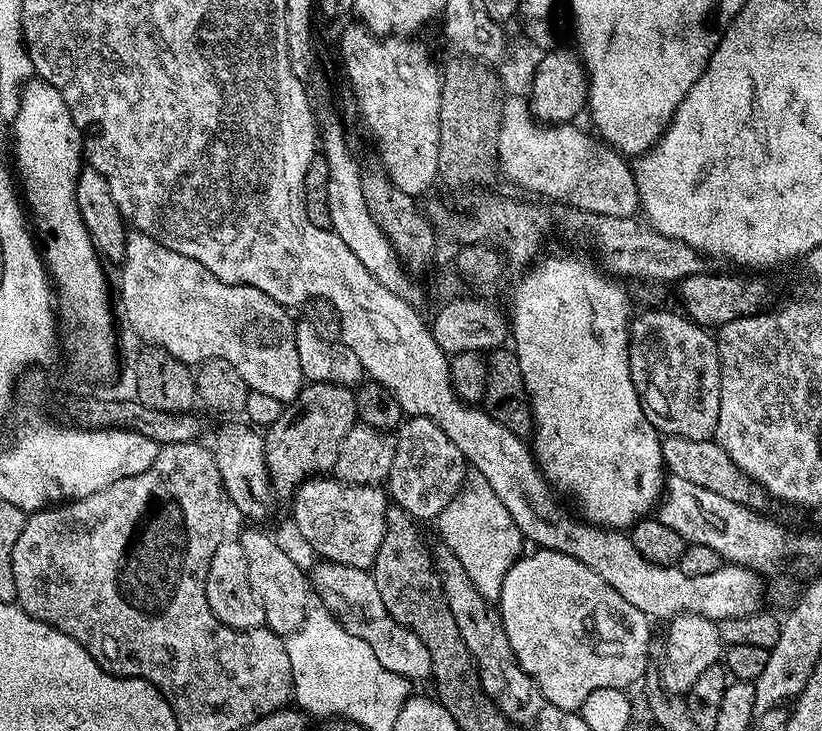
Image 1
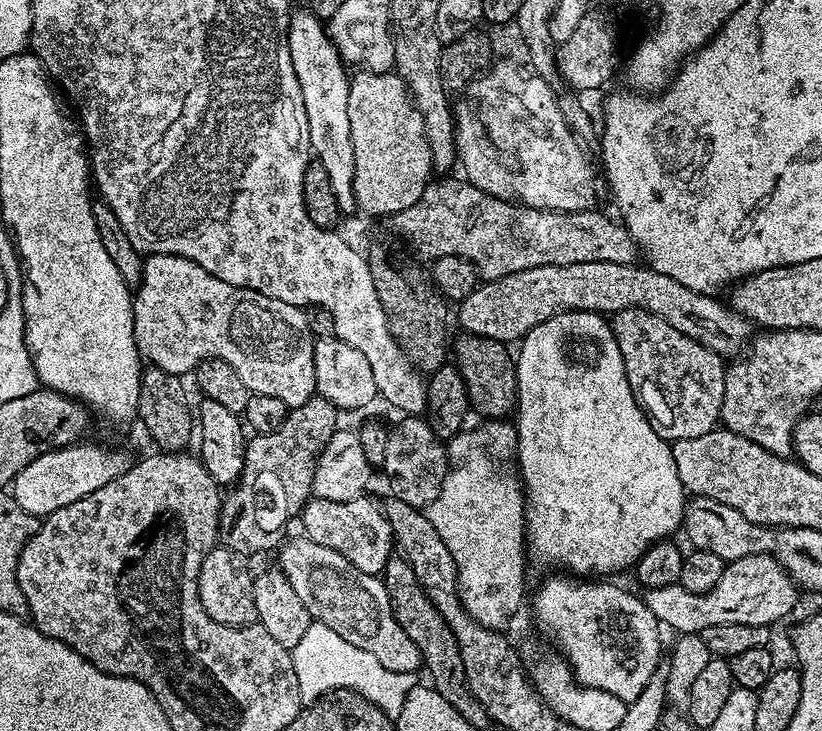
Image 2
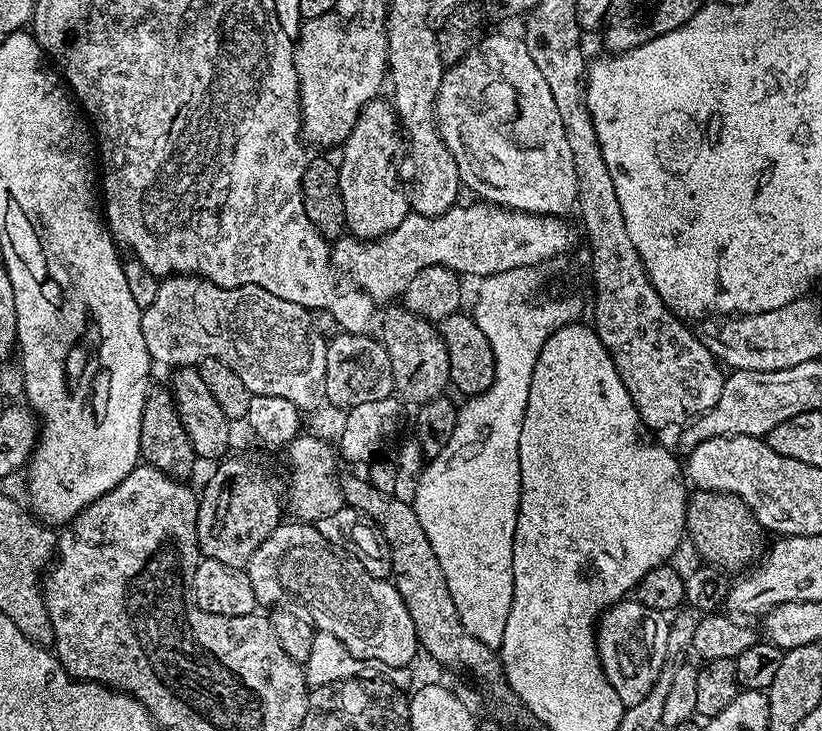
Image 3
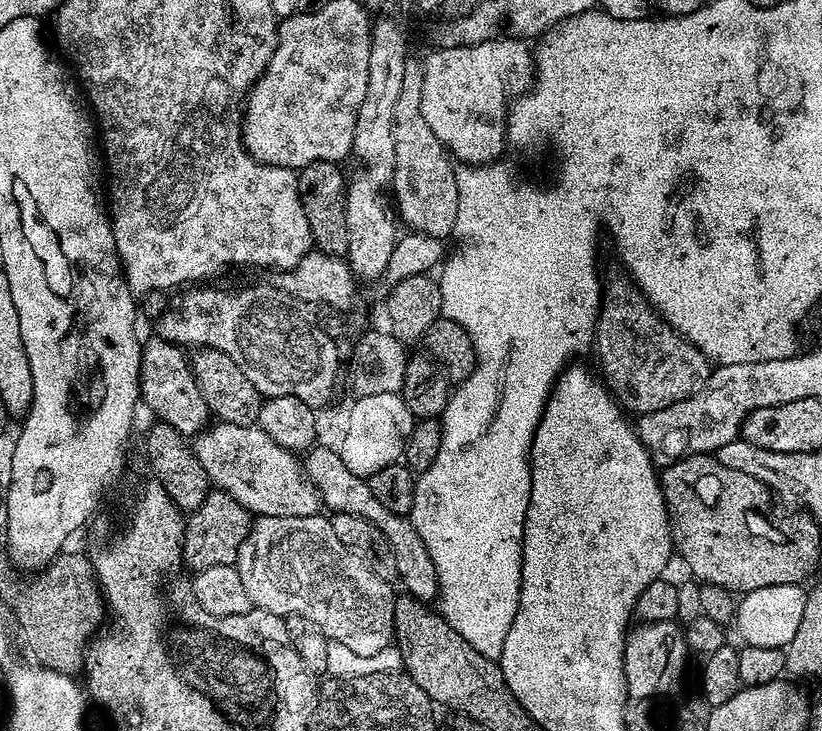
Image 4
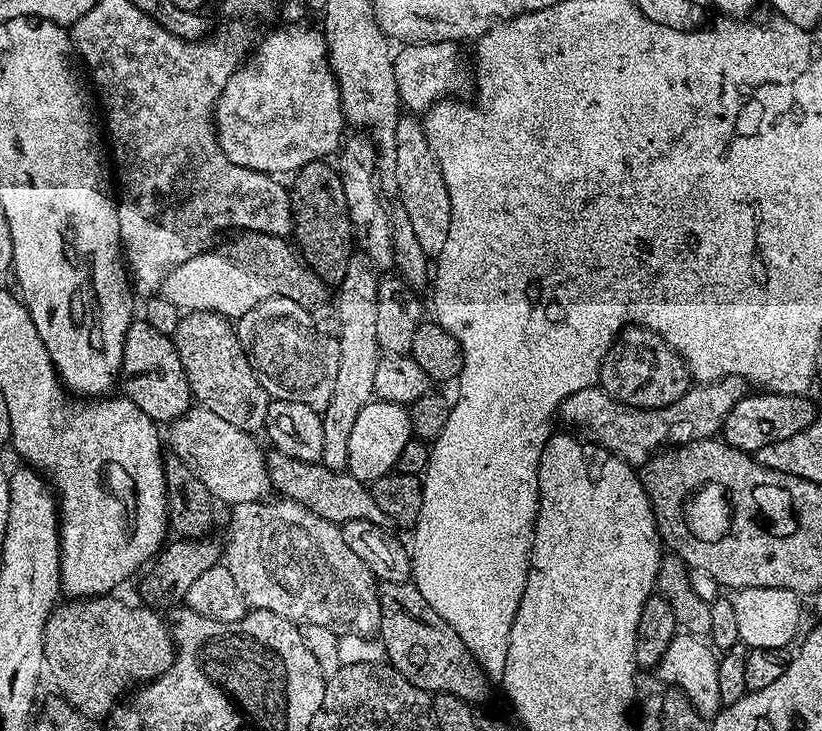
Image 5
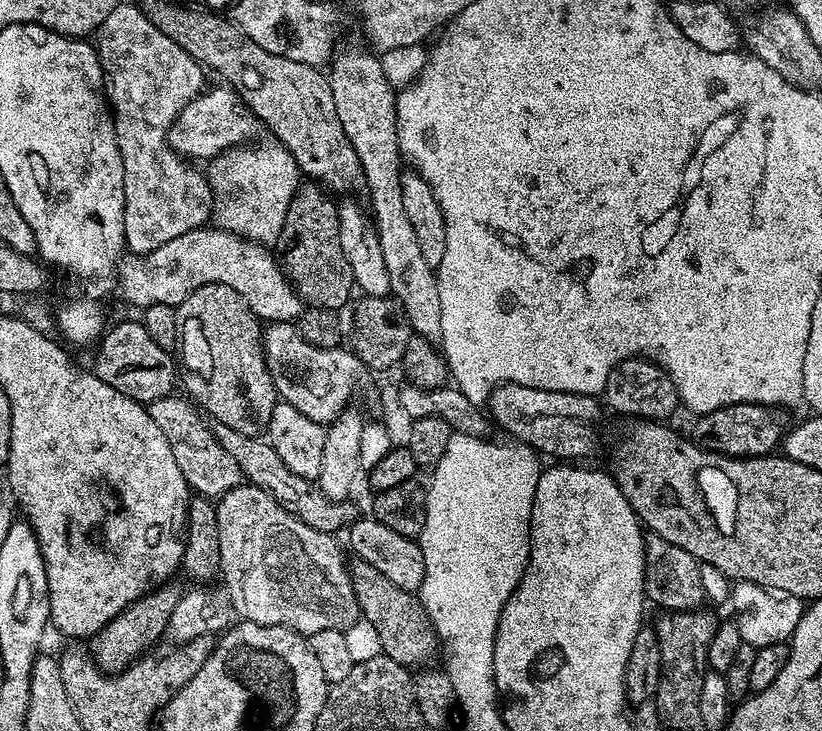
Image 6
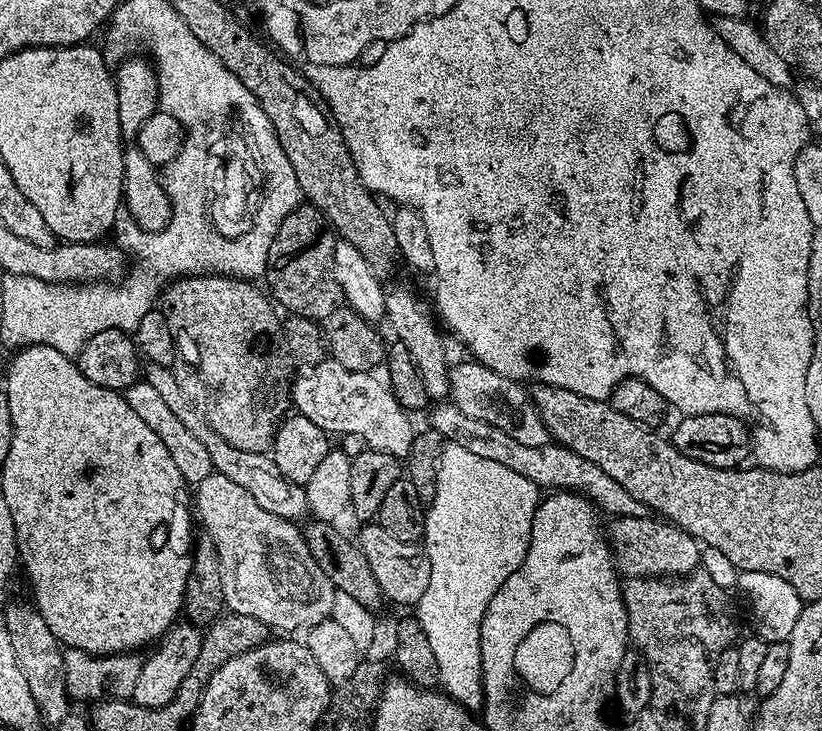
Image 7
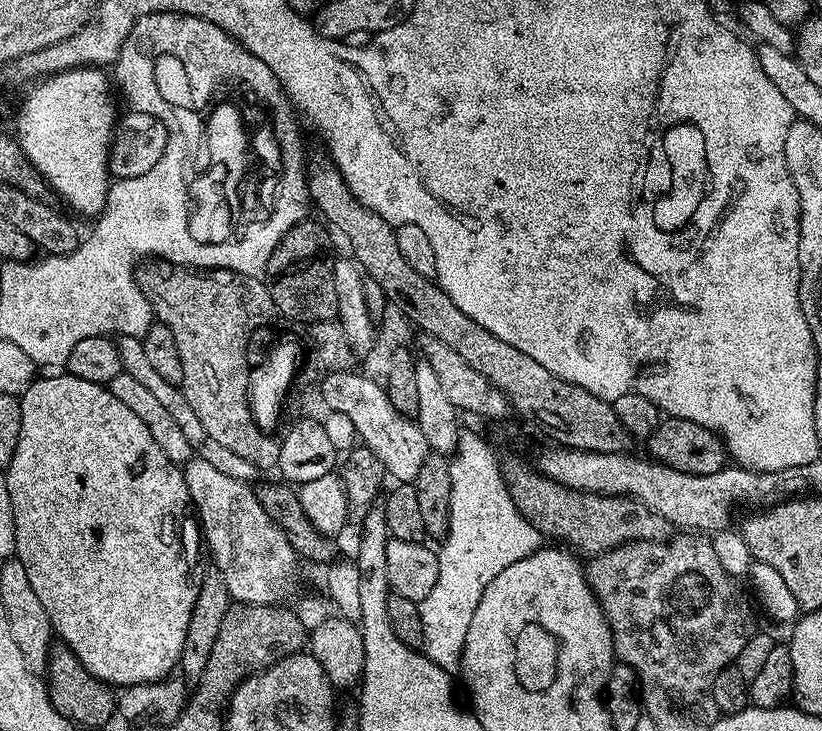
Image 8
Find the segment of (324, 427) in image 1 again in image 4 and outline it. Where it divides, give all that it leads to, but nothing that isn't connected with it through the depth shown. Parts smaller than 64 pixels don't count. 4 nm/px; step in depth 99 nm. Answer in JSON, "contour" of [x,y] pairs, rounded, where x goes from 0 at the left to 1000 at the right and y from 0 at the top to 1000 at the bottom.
{"contour":[[[266,670],[254,672],[251,687],[241,692],[227,707],[224,718],[224,776],[235,784],[251,780],[255,774],[286,772],[290,752],[299,739],[299,731],[307,724],[308,705],[299,699],[280,676]]]}

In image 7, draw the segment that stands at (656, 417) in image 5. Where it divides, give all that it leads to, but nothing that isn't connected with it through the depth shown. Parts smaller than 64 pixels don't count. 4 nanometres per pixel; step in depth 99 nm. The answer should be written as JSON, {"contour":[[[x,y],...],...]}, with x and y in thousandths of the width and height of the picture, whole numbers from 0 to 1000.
{"contour":[[[569,490],[566,498],[551,497],[546,502],[545,535],[549,551],[555,553],[557,561],[573,566],[586,577],[596,577],[596,583],[606,583],[606,588],[620,594],[620,599],[627,599],[629,605],[640,610],[659,610],[668,606],[664,583],[650,555],[644,532],[634,521],[606,512],[590,498]]]}

